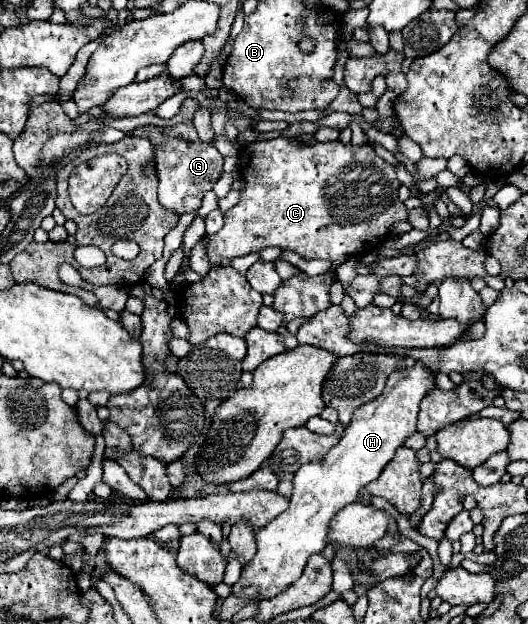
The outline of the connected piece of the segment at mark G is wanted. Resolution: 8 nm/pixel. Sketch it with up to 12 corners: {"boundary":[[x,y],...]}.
{"boundary":[[192,124],[160,128],[154,146],[166,210],[200,208],[224,158]]}

